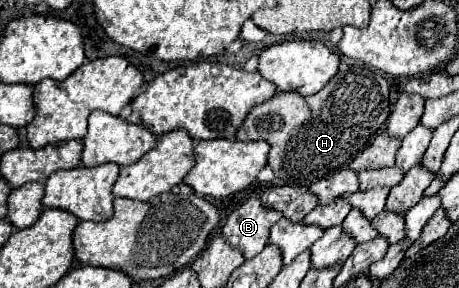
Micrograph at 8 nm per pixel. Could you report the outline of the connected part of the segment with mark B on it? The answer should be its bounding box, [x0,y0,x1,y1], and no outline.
[221,197,281,259]

